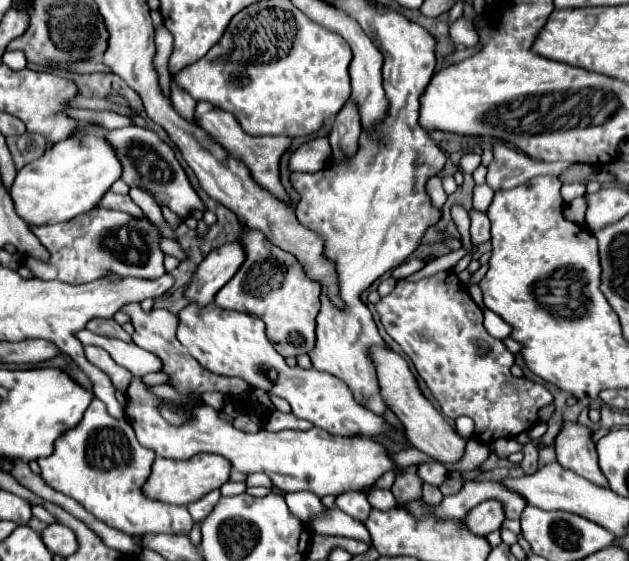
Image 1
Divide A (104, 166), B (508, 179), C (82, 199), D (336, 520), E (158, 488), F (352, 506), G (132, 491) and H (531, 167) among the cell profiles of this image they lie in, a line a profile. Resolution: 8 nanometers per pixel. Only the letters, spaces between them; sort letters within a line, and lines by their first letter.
A C
B H
D
E
F
G

